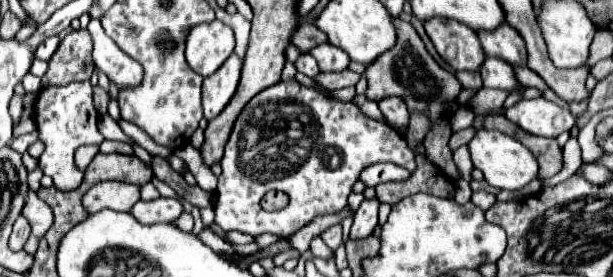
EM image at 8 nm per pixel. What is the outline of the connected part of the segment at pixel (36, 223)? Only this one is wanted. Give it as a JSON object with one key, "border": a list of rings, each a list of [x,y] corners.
{"border":[[[29,192],[27,194],[27,200],[25,200],[25,206],[23,206],[23,216],[29,220],[31,224],[31,236],[25,244],[25,252],[29,254],[35,254],[37,250],[37,242],[41,240],[41,236],[51,228],[53,224],[53,212],[51,208],[37,196],[37,192]]]}

